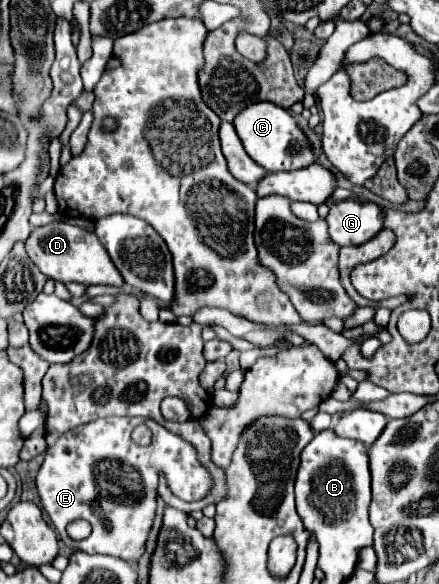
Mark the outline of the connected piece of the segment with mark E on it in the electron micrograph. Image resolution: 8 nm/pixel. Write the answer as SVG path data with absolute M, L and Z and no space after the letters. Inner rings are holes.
M105 417L71 429L47 449L37 473L37 491L67 547L135 561L143 553L155 517L159 475L165 475L169 489L187 502L204 498L213 487L213 477L201 465L197 449L183 437L167 431L149 417ZM139 423L149 425L153 431L153 441L147 447L135 445L131 439L131 431ZM73 519L91 523L93 531L87 539L73 541L67 535L65 525Z

